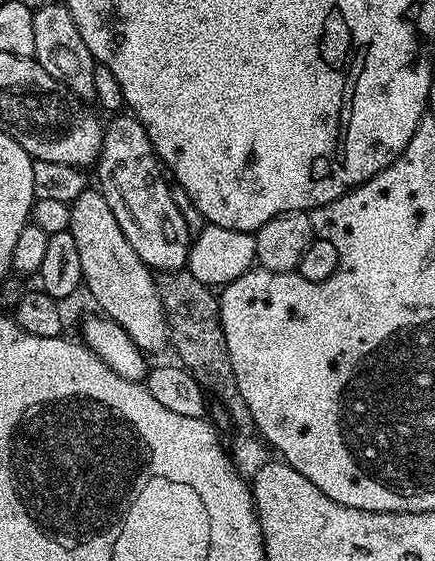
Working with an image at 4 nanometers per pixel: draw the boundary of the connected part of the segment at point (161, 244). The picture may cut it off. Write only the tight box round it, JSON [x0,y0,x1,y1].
[94,115,190,271]

